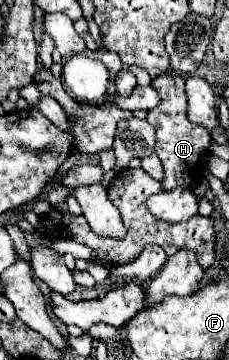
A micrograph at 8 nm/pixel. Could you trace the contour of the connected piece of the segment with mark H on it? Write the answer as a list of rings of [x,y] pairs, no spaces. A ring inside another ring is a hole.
[[[168,72],[152,80],[152,88],[160,94],[160,104],[148,112],[148,122],[156,126],[156,154],[164,166],[162,190],[174,188],[192,188],[196,180],[204,174],[204,160],[208,158],[208,148],[212,138],[208,136],[208,128],[192,124],[188,120],[188,102],[184,90],[184,78],[176,72]]]

